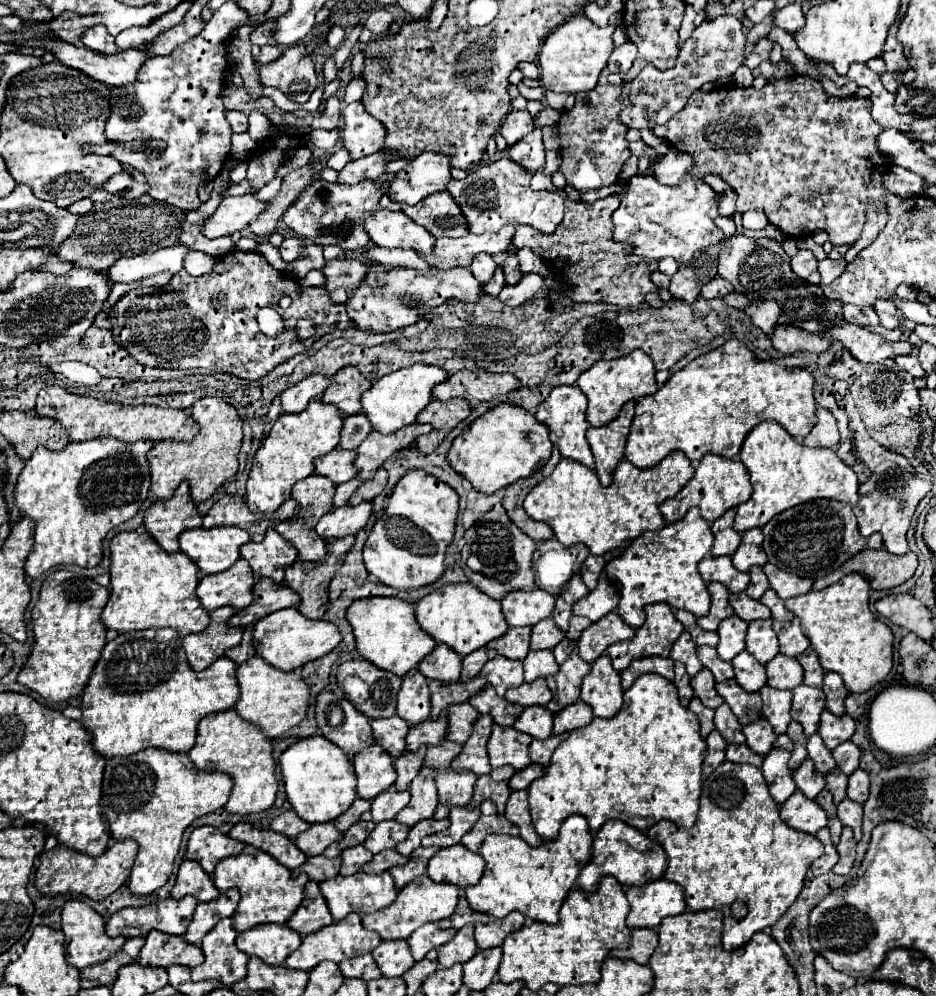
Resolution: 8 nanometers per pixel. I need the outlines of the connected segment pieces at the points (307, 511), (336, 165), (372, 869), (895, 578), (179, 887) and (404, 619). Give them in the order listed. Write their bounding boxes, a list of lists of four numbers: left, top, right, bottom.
[[276,475,336,561],[326,147,350,171],[362,849,408,875],[814,549,918,591],[170,861,220,903],[346,597,436,677]]

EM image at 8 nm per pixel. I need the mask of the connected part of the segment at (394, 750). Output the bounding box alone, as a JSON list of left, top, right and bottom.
[372,717,408,757]

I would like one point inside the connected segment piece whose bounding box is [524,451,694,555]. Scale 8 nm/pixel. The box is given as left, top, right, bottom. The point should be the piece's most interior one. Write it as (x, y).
(572, 501)

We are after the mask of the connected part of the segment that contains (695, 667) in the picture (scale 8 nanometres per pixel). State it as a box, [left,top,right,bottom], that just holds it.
[670,631,702,677]

